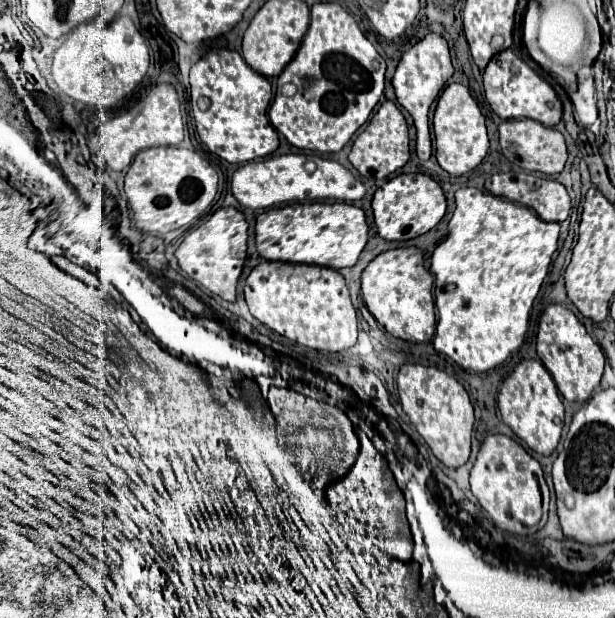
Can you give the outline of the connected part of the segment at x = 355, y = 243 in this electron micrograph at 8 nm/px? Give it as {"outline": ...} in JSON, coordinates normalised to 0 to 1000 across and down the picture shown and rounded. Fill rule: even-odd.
{"outline":[[[491,327],[439,337],[416,353],[416,401],[429,421],[517,427],[543,437],[576,430],[598,388],[592,343],[563,327]]]}

